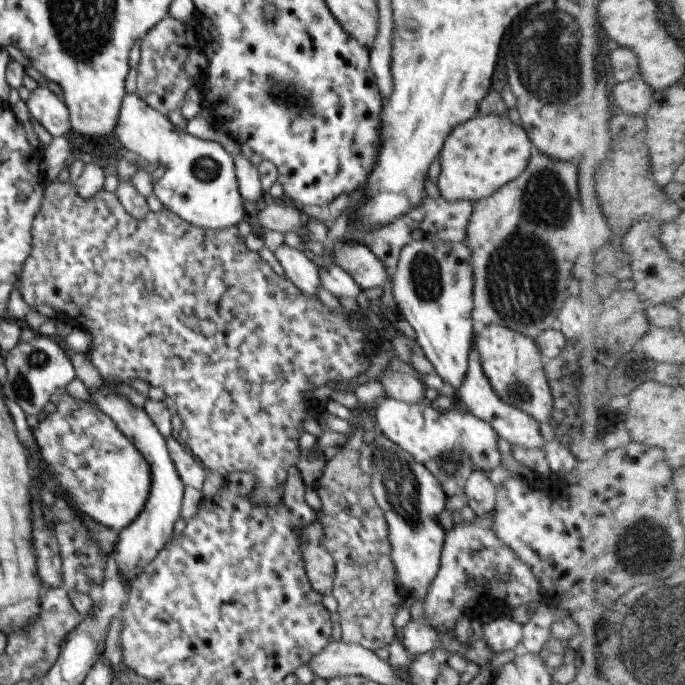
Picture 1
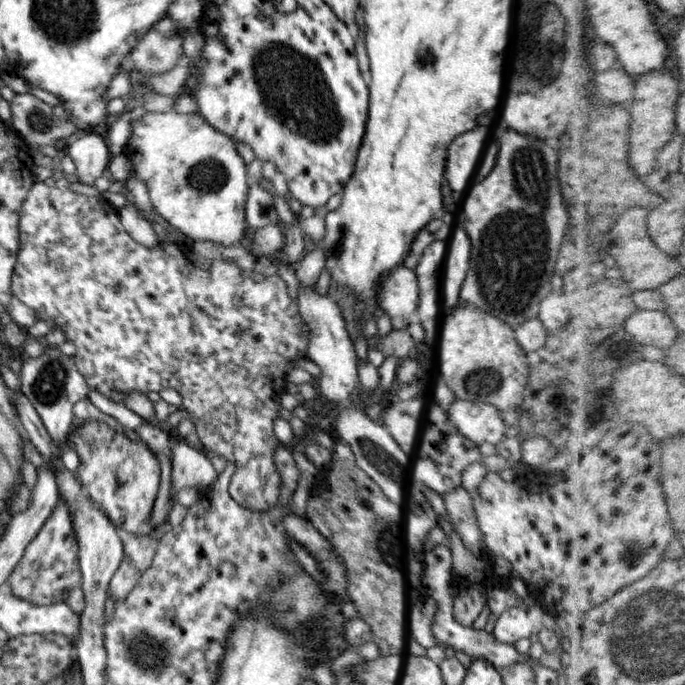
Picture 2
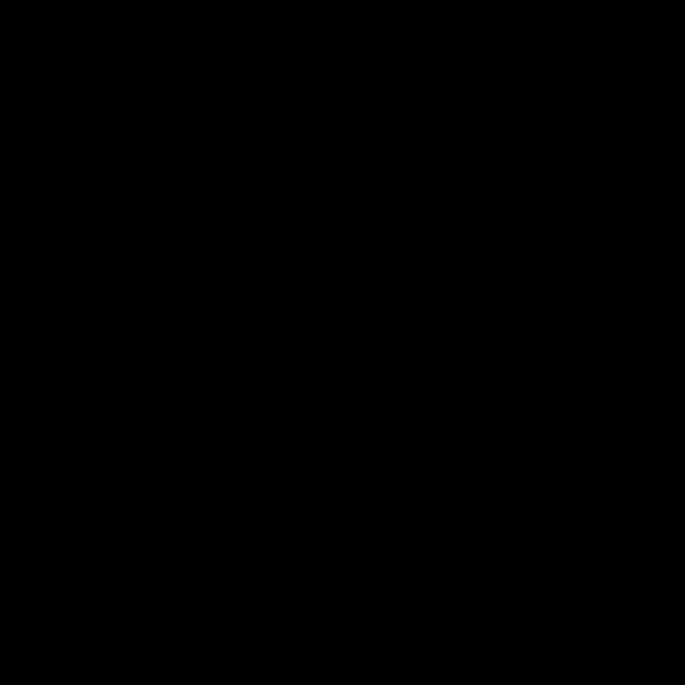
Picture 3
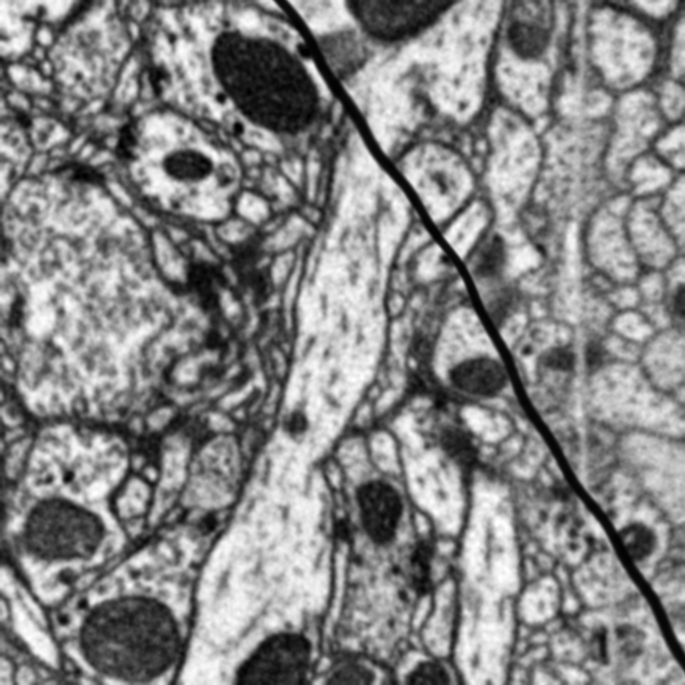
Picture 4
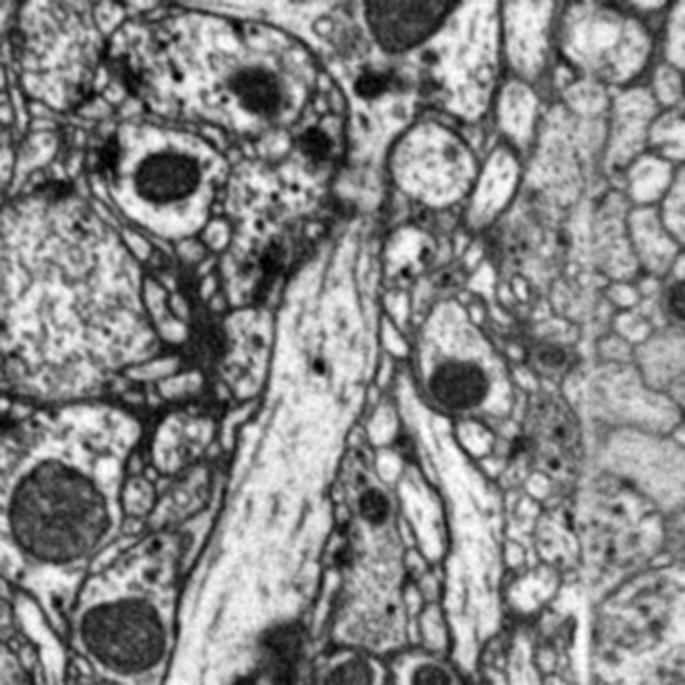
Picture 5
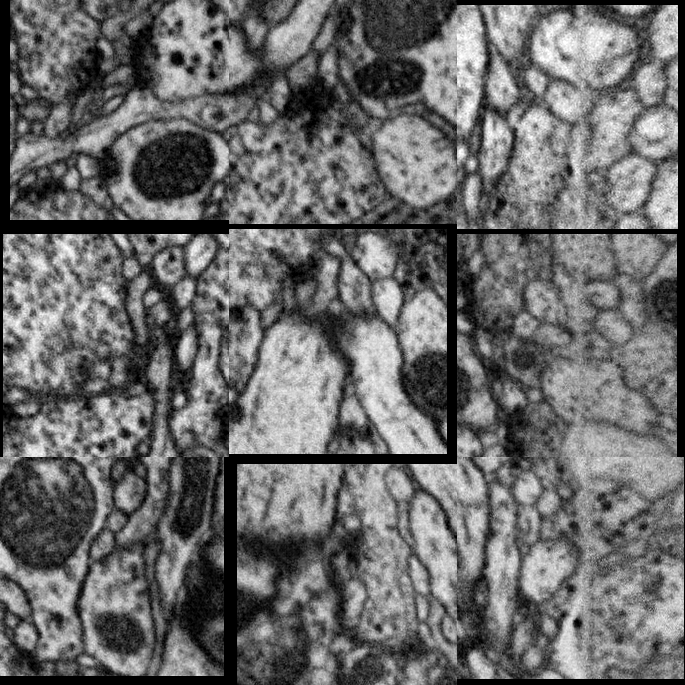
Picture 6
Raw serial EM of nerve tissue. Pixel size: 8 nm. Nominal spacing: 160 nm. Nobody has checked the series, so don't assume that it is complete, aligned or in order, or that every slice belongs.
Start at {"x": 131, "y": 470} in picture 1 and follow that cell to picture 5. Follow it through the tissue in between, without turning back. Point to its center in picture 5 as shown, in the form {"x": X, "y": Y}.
{"x": 138, "y": 499}

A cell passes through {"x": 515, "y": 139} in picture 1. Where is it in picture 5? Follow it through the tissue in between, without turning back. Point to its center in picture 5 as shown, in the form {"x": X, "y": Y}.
{"x": 432, "y": 165}

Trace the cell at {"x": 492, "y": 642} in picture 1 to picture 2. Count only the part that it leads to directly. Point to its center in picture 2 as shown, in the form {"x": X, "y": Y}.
{"x": 516, "y": 623}

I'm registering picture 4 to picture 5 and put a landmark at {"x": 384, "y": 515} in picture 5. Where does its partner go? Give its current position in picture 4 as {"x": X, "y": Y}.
{"x": 387, "y": 505}

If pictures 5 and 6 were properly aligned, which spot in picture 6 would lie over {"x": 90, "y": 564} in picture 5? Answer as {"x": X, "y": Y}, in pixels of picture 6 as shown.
{"x": 85, "y": 554}

